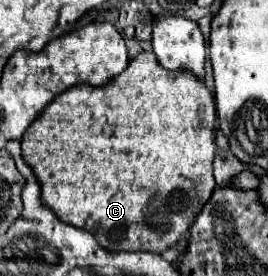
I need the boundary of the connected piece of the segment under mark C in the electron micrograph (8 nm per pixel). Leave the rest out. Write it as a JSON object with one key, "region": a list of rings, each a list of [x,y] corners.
{"region":[[[142,51],[134,59],[130,59],[124,73],[116,75],[116,79],[108,81],[104,87],[92,87],[86,83],[80,83],[76,87],[70,87],[62,95],[58,95],[46,111],[28,127],[28,131],[22,137],[22,153],[24,159],[34,169],[40,185],[42,185],[42,201],[48,205],[62,221],[82,227],[96,235],[100,245],[104,245],[110,251],[152,251],[152,253],[164,253],[172,245],[176,245],[182,237],[188,235],[188,229],[192,227],[196,215],[202,211],[206,201],[210,199],[216,181],[212,175],[212,163],[216,155],[216,105],[212,91],[204,85],[204,81],[196,79],[194,75],[188,75],[188,71],[164,71],[160,63],[156,63],[156,55],[152,51]]]}

